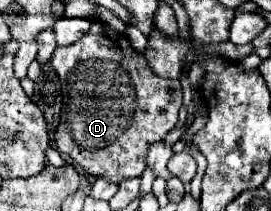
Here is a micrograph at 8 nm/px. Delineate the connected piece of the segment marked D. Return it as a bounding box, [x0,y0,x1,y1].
[52,22,182,184]

